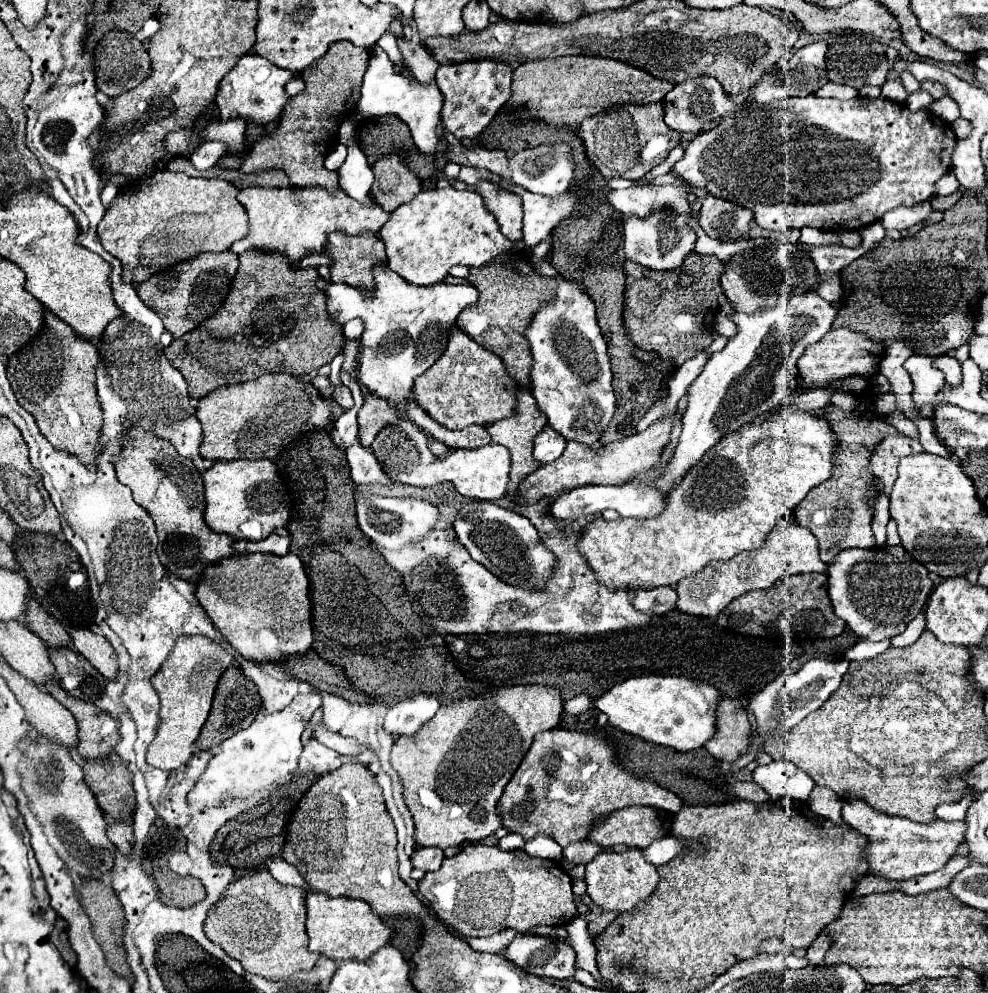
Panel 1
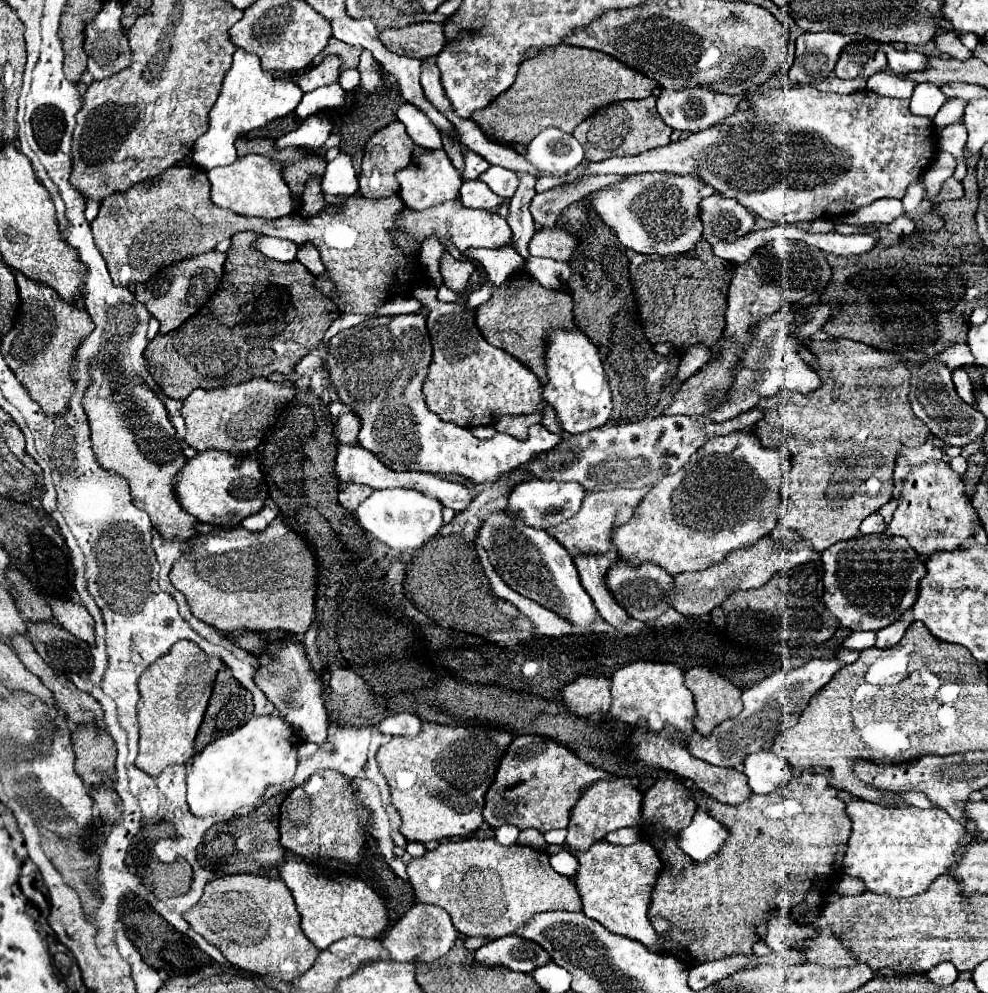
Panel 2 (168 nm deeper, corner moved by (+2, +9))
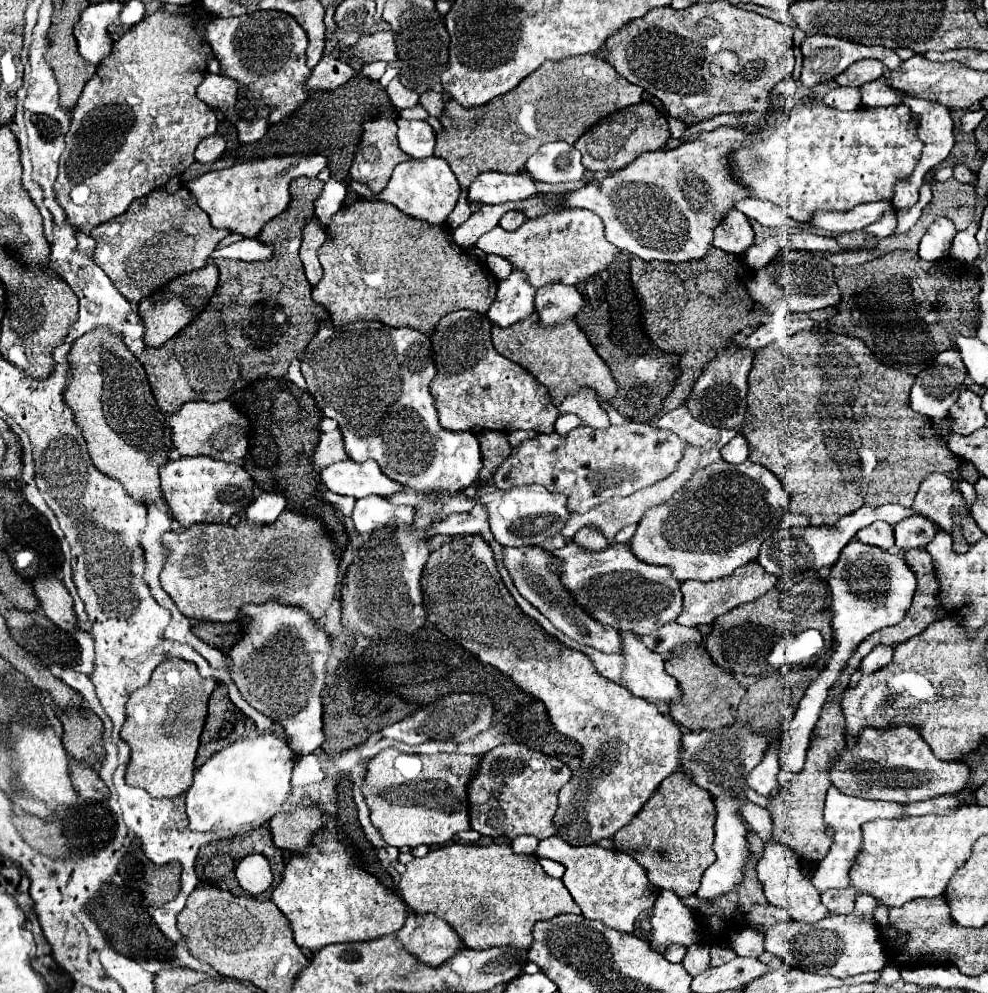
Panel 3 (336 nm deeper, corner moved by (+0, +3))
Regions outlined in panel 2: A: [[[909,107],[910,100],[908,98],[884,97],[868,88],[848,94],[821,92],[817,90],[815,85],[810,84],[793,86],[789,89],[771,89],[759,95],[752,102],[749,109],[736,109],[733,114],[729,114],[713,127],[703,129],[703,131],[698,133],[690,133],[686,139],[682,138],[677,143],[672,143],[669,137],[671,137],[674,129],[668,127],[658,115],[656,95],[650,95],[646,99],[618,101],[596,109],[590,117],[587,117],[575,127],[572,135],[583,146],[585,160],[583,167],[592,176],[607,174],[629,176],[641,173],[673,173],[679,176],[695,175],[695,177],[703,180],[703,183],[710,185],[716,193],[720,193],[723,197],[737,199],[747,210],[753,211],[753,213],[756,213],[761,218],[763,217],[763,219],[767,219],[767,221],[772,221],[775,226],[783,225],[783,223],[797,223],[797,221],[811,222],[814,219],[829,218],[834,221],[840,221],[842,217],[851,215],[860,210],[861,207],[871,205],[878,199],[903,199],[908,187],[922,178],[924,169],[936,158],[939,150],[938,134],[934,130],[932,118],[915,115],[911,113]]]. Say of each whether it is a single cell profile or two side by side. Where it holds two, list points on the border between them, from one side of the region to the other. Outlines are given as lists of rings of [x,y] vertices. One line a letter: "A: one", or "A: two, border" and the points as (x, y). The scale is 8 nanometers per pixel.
A: two, border (669, 141), (663, 146), (650, 148), (636, 155), (610, 156), (602, 160), (585, 162)

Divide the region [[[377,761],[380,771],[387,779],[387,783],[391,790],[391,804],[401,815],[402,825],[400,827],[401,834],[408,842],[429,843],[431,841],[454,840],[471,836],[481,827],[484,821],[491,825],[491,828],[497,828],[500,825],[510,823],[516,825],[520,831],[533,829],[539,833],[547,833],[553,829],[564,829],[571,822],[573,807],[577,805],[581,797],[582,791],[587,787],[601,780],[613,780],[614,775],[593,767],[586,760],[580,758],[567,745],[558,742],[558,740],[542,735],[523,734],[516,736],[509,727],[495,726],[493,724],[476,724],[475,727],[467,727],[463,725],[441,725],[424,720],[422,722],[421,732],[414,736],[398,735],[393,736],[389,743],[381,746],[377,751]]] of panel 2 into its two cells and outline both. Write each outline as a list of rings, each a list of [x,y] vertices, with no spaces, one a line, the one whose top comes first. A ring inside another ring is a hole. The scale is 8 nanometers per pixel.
[[[424,720],[418,735],[393,736],[381,746],[376,758],[391,790],[391,804],[401,815],[404,839],[424,844],[466,838],[477,831],[484,822],[485,795],[515,738],[504,726],[467,727]]]
[[[529,734],[516,736],[485,795],[484,821],[491,828],[510,823],[520,831],[533,829],[542,834],[564,829],[571,822],[573,807],[582,791],[597,781],[613,779],[614,775],[593,767],[556,739]]]

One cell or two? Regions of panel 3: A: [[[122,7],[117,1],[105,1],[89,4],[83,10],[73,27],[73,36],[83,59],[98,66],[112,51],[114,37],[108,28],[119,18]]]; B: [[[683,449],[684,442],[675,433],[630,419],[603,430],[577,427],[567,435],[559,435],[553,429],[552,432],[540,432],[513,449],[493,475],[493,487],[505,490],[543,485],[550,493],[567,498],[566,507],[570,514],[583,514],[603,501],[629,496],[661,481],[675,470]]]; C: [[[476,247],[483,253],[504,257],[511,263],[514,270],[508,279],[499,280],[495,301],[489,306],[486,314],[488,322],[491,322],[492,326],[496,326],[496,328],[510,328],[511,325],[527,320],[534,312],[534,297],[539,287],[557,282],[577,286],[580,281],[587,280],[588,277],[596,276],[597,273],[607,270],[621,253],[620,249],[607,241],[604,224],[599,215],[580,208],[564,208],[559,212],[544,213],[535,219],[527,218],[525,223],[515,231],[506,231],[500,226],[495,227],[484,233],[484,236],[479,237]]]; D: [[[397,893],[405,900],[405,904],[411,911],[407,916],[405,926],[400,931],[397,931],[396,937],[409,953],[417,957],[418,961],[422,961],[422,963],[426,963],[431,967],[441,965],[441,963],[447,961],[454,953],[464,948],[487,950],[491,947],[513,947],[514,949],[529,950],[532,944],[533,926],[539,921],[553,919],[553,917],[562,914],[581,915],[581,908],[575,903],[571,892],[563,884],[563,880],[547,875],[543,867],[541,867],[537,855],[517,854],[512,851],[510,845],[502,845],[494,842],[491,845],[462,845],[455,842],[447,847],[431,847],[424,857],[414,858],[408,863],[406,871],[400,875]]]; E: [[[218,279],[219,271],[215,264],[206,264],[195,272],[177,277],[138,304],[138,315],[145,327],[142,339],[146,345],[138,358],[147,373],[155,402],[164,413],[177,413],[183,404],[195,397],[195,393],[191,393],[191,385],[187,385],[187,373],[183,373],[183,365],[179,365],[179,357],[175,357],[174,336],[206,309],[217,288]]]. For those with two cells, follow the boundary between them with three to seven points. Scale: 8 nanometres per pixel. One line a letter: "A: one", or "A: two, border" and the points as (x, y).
A: one
B: one
C: two, border (513, 271), (521, 272), (535, 290)
D: two, border (410, 911), (417, 914), (434, 913), (439, 916), (460, 939), (464, 947)
E: two, border (173, 337), (171, 336), (159, 346), (146, 346)

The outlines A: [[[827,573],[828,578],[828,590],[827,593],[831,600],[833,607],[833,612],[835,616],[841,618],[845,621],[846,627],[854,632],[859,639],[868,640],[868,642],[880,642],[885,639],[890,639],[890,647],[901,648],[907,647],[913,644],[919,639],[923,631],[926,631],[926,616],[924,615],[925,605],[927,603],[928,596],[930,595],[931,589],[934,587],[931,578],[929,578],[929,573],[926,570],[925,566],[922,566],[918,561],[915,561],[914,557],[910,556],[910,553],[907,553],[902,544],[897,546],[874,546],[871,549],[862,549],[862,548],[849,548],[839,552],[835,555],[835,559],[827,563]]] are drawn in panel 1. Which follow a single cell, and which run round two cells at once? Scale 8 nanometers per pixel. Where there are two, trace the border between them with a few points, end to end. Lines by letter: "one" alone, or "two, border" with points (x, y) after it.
A: two, border (923, 613), (920, 612), (902, 631), (889, 638)

